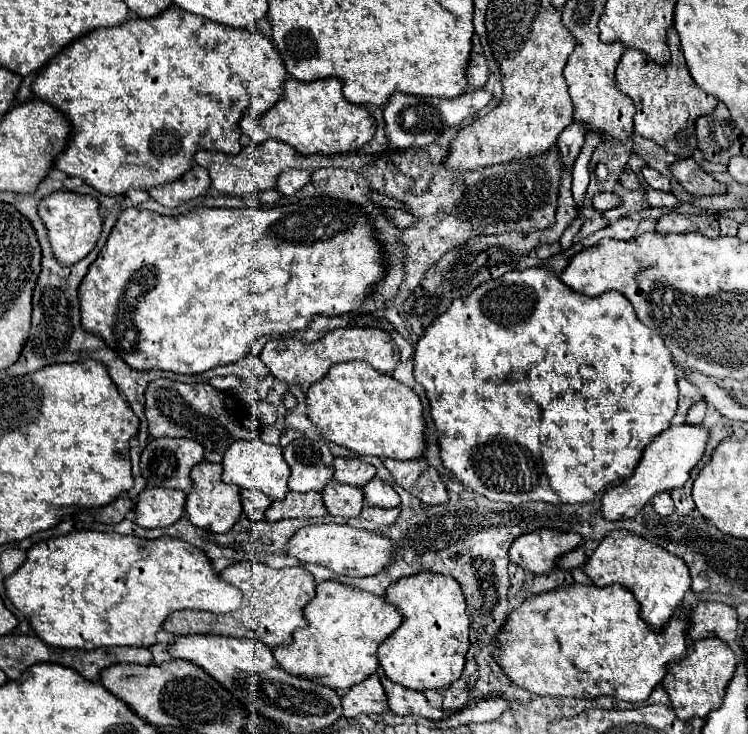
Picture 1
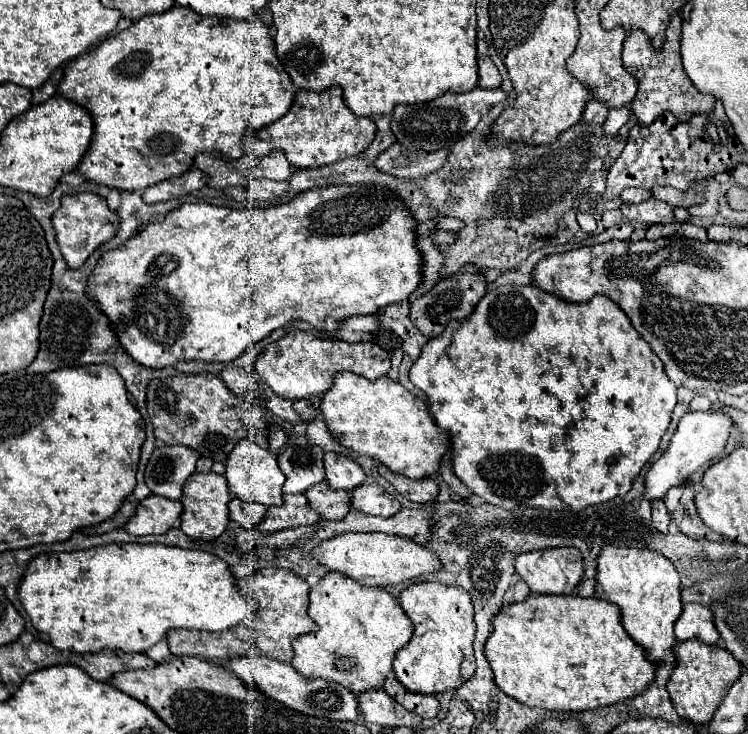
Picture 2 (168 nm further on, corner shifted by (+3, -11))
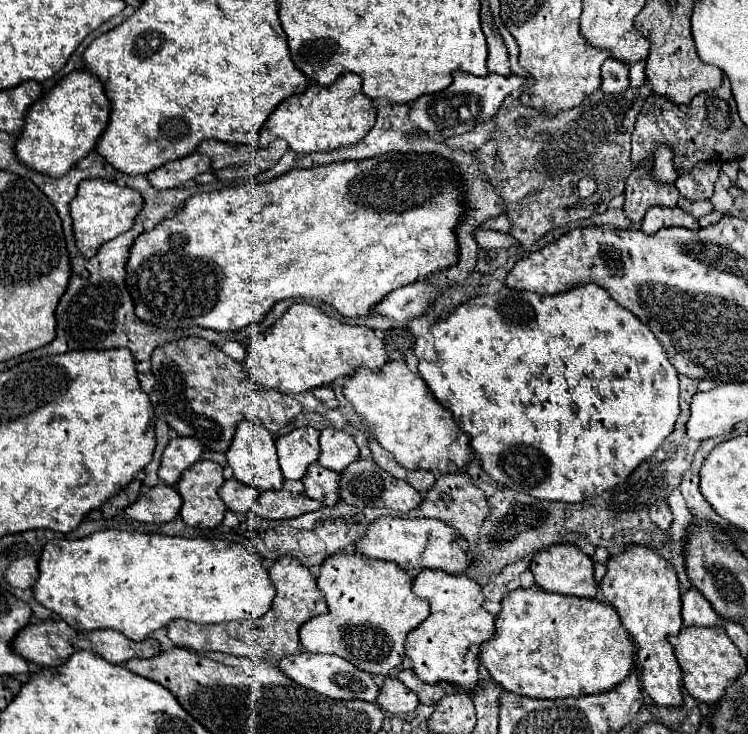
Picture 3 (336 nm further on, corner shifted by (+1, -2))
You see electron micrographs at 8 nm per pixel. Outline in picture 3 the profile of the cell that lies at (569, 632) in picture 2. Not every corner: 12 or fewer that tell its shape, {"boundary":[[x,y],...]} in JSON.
{"boundary":[[534,586],[502,600],[478,662],[530,698],[634,670],[612,606]]}

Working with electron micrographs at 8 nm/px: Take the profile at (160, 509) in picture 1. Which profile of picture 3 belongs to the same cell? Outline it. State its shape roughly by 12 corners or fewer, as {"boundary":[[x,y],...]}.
{"boundary":[[156,484],[124,514],[136,522],[170,522],[180,514],[176,488]]}

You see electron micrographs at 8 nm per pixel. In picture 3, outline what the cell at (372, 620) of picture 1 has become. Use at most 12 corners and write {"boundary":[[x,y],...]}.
{"boundary":[[340,552],[316,580],[314,654],[386,676],[428,618],[394,562]]}

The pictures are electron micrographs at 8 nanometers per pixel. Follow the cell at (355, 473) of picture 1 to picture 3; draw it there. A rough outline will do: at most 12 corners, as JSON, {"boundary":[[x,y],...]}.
{"boundary":[[338,428],[320,430],[318,462],[342,472],[358,458],[354,438]]}

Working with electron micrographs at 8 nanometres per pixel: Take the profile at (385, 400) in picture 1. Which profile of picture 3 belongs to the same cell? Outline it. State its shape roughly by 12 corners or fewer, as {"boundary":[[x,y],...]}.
{"boundary":[[404,360],[344,396],[408,470],[456,474],[470,436]]}

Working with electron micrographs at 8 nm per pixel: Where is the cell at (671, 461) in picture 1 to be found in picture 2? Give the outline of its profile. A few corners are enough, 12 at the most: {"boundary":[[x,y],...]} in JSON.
{"boundary":[[688,411],[646,473],[644,499],[662,499],[724,451],[732,421]]}

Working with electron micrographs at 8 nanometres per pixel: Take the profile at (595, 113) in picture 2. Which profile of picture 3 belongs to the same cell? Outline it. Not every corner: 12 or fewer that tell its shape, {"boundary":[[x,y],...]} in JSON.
{"boundary":[[608,58],[602,66],[602,90],[622,92],[630,86],[630,66]]}

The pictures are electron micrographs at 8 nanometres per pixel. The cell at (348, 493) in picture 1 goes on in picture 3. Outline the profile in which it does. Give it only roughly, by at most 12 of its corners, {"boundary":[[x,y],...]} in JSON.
{"boundary":[[314,462],[302,484],[326,506],[338,502],[338,472]]}

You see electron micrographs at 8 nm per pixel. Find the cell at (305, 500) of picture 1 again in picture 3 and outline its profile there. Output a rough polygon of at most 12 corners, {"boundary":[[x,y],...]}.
{"boundary":[[300,480],[260,492],[252,512],[282,520],[324,504],[304,494]]}

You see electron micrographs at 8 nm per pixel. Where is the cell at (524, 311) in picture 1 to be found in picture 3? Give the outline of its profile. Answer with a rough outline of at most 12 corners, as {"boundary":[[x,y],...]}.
{"boundary":[[596,284],[418,336],[484,472],[582,502],[674,430],[678,372]]}

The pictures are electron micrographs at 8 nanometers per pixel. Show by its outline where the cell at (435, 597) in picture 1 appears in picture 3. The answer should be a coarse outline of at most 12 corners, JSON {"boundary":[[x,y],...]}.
{"boundary":[[422,570],[430,616],[406,638],[426,684],[474,694],[496,632],[480,584]]}

